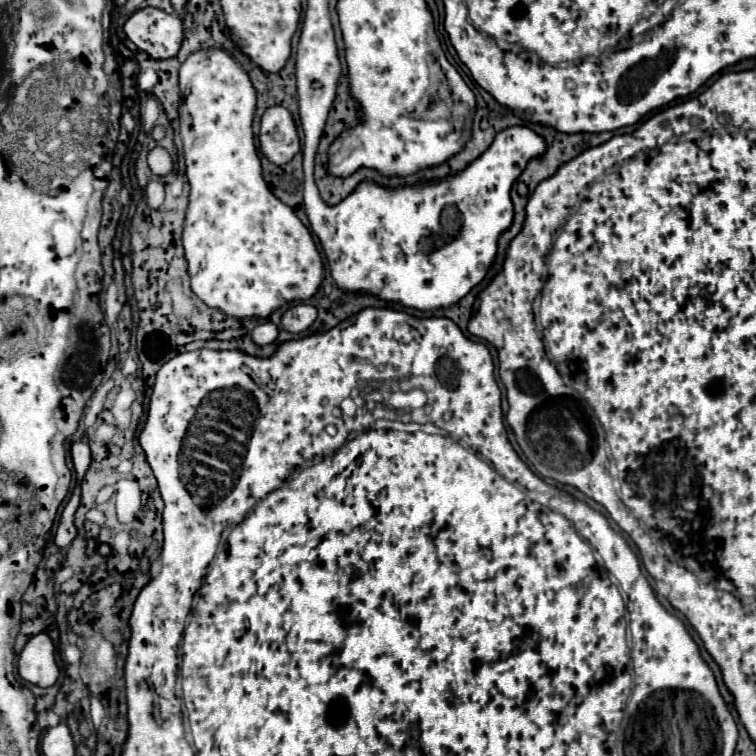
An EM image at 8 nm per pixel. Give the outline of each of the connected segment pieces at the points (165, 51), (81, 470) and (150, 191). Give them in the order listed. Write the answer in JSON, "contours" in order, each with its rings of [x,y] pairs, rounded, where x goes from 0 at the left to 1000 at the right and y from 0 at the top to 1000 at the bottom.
{"contours":[[[[205,9],[179,15],[165,30],[165,44],[187,67],[205,78],[231,75],[242,54],[239,22],[221,20]]],[[[102,583],[94,589],[94,607],[97,607],[97,615],[99,615],[99,623],[102,623],[102,631],[107,634],[112,628],[112,623],[118,620],[120,615],[120,594],[112,583]]],[[[200,239],[200,242],[194,245],[194,250],[192,250],[192,261],[194,261],[194,271],[197,271],[200,276],[210,274],[210,271],[216,269],[216,263],[218,263],[216,245],[213,245],[210,239]]]]}

